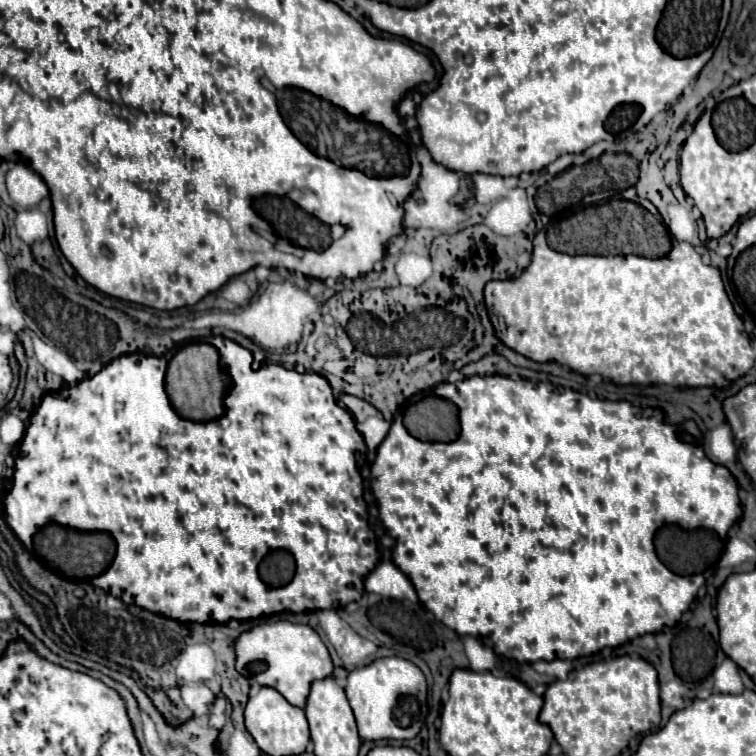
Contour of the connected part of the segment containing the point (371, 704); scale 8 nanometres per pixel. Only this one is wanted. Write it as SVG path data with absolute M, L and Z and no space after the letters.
M382 657L348 675L346 697L354 711L362 739L412 739L424 725L422 703L428 697L424 673L402 657Z

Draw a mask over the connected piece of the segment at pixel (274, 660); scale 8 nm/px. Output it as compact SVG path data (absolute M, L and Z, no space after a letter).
M276 621L256 625L238 635L238 639L234 641L234 653L234 667L238 673L246 675L248 679L254 679L264 687L276 689L286 697L288 703L296 707L306 705L310 683L314 679L324 679L332 675L332 659L328 655L326 645L310 625L302 623Z

